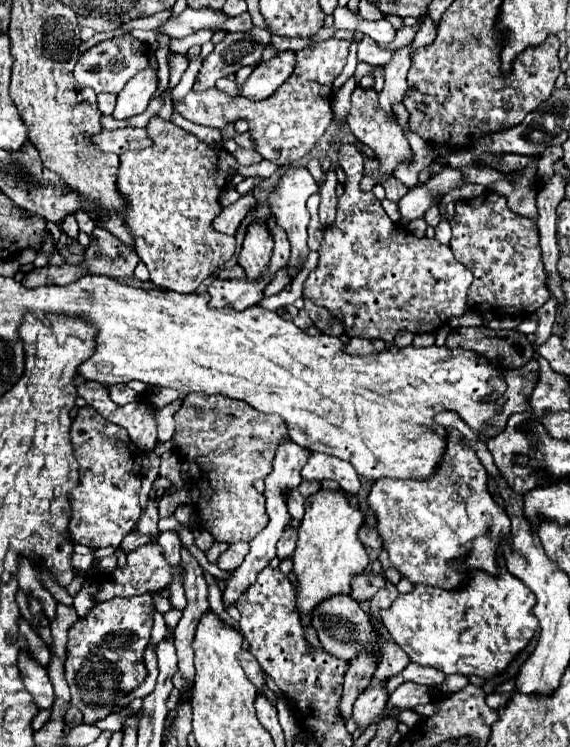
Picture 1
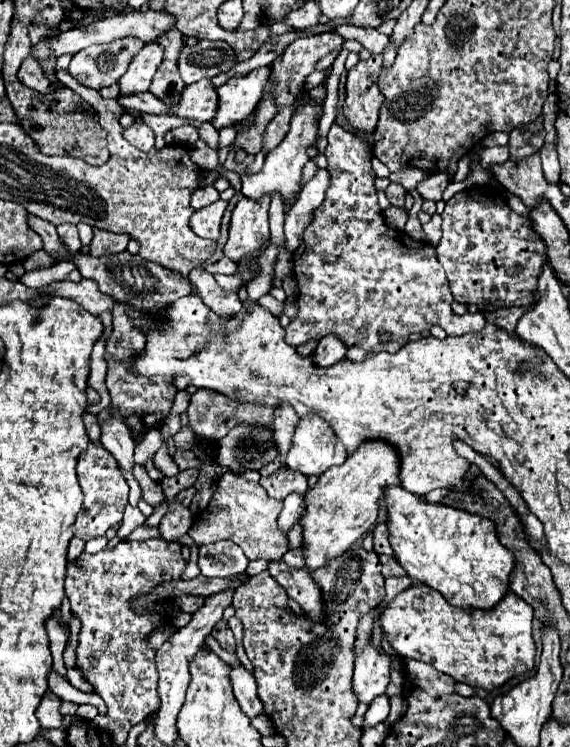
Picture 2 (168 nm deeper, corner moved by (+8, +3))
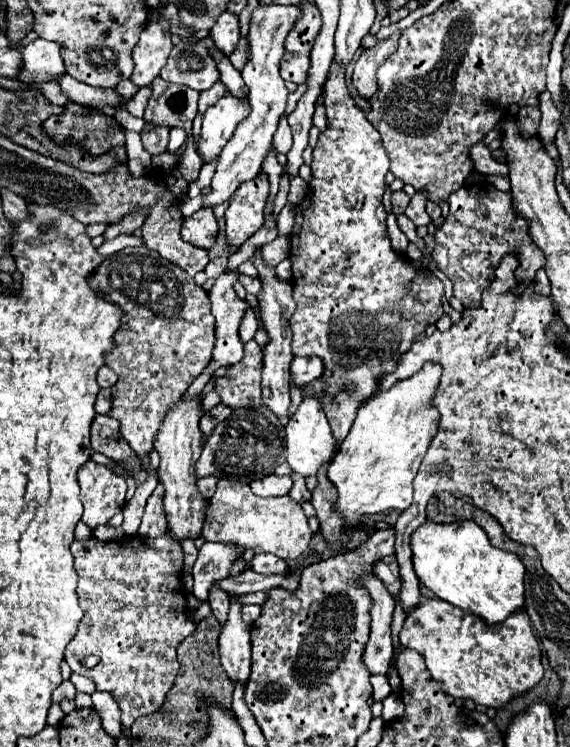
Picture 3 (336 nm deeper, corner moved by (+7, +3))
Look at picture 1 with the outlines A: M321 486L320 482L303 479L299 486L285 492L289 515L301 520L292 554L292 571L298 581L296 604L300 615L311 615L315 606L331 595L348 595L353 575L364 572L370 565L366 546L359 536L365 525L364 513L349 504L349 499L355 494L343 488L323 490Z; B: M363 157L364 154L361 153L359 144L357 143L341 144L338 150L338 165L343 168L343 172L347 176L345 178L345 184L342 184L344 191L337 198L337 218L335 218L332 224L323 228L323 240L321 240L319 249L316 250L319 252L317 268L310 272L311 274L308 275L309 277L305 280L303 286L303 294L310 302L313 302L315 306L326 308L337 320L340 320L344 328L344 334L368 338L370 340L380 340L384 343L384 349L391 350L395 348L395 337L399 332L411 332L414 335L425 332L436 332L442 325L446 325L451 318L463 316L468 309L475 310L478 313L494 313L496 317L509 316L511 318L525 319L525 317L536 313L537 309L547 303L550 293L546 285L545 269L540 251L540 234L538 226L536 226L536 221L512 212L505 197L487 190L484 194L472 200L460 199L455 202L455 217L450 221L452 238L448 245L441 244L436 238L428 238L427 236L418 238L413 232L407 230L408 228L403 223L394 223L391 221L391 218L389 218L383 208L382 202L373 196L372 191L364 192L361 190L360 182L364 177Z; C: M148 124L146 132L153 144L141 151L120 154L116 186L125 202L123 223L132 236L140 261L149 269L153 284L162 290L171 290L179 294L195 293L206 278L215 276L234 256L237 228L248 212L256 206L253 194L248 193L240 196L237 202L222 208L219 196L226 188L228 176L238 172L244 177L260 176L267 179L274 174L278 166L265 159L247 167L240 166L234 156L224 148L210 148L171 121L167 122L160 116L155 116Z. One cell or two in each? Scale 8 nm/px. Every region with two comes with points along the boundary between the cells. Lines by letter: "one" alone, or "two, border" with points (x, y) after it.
A: two, border (321, 489), (314, 491), (304, 500), (301, 520)
B: two, border (448, 244), (454, 257), (471, 273), (471, 280), (466, 291), (468, 308)
C: two, border (222, 208), (212, 220), (210, 226), (216, 231), (234, 236)

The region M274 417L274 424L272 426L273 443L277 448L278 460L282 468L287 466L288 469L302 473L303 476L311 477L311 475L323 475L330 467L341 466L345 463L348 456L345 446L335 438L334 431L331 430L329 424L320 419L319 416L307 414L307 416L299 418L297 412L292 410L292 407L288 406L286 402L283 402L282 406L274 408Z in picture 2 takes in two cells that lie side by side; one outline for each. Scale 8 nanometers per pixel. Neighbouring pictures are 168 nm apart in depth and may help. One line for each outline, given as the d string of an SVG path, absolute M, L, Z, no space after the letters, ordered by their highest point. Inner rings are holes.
M286 402L274 408L274 424L272 426L273 443L278 451L278 460L282 468L286 466L287 454L292 447L292 438L299 423L297 412L292 410Z
M307 414L297 424L286 466L303 476L320 476L330 467L343 465L347 456L329 424L317 415Z

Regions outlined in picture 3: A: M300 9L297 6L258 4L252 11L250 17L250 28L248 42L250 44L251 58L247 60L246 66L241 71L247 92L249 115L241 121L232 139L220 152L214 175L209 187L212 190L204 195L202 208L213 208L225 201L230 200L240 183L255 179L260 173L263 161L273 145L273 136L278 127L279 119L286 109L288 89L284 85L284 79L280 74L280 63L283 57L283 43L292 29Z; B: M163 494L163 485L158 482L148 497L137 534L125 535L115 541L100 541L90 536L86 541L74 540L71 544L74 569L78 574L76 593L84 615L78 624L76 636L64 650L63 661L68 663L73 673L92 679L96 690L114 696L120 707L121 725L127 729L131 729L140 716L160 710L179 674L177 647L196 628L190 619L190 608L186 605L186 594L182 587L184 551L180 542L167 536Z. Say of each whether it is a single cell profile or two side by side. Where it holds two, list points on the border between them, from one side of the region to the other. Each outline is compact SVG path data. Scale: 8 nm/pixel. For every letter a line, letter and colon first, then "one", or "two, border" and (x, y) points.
A: one
B: two, border (137, 534), (139, 533), (143, 536), (160, 536), (163, 534), (166, 536)

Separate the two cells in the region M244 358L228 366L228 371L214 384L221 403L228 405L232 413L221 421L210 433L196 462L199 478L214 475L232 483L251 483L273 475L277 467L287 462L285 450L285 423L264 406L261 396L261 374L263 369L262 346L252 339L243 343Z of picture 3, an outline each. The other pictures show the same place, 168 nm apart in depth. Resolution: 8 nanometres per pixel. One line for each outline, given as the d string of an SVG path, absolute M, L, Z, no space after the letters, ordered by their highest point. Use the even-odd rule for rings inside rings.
M252 339L243 343L244 358L228 366L228 371L214 384L221 403L232 410L262 405L261 374L263 369L262 346Z
M264 404L240 407L214 427L207 440L195 470L199 478L214 475L232 483L251 483L273 475L277 467L287 462L285 450L285 423Z

